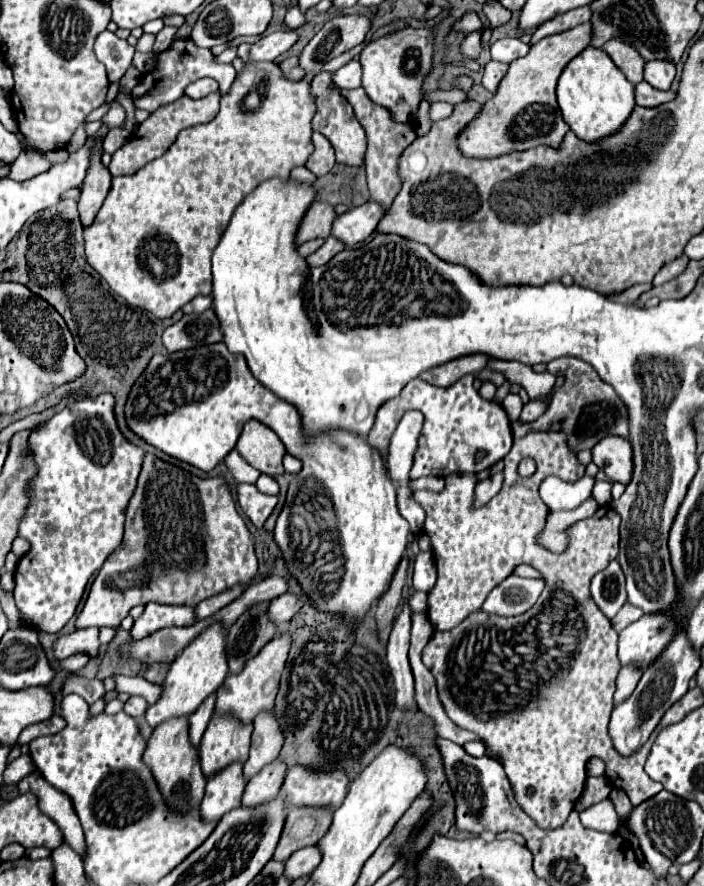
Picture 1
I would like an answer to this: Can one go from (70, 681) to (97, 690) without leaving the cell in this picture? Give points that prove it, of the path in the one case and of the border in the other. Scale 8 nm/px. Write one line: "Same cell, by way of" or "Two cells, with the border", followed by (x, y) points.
Same cell, by way of (85, 682)

